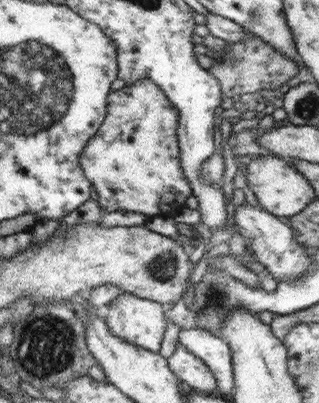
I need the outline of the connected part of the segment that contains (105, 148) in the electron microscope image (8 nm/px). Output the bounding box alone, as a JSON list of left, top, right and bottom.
[80,78,193,218]

